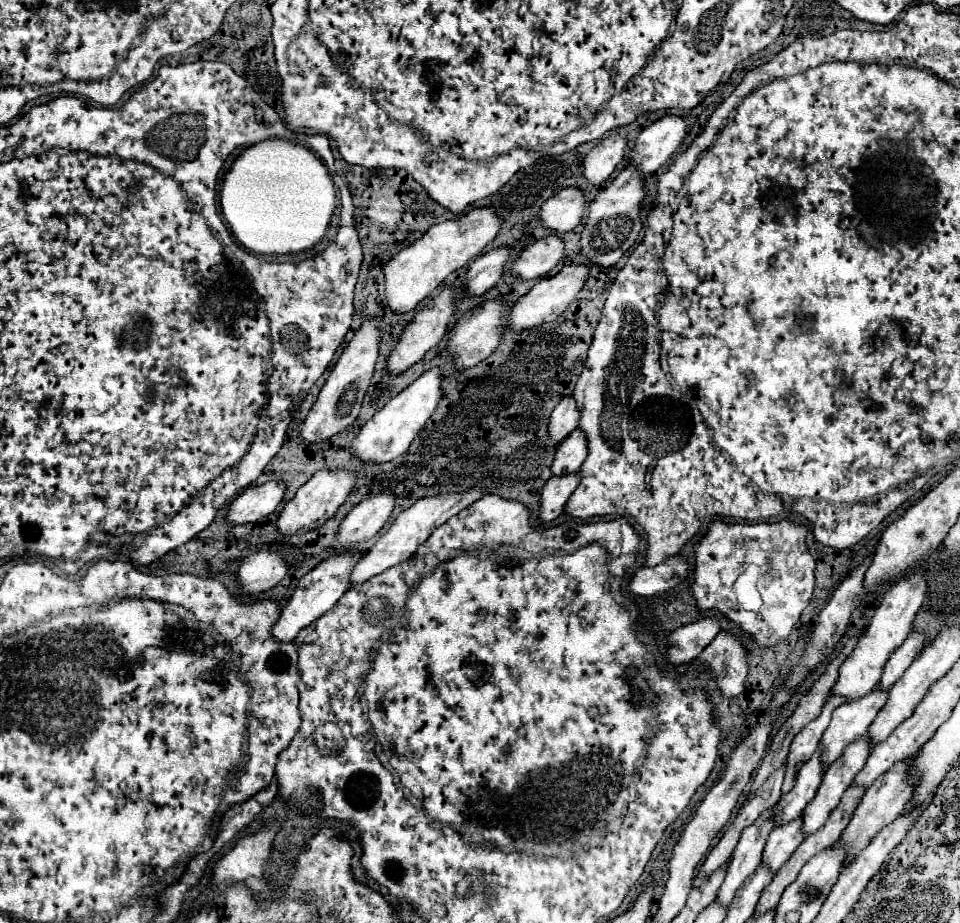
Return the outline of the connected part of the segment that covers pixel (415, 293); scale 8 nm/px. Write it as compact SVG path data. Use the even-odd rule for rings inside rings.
M474 208L462 218L430 226L430 230L420 240L398 252L384 266L388 306L394 312L414 310L418 302L430 296L432 290L440 286L450 272L462 268L468 260L478 258L482 250L498 236L500 228L502 228L502 218L494 208Z

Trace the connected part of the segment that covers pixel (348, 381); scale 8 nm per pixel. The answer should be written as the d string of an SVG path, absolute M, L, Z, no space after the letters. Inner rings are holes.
M376 316L364 318L362 326L356 330L352 342L346 346L346 350L338 358L338 362L336 362L334 370L330 372L324 388L318 394L318 400L314 402L312 410L308 412L308 416L302 424L300 436L304 438L304 442L310 444L310 442L328 440L330 436L334 436L334 434L342 432L344 428L348 428L350 424L354 424L354 420L358 418L364 394L366 394L370 380L374 376L374 370L376 370L380 340L382 340L382 332L380 332L378 318Z

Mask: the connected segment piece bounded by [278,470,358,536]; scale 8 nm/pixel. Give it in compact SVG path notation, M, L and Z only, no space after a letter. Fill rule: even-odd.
M318 470L284 506L278 518L278 530L290 536L290 534L302 534L302 532L320 528L326 520L330 520L338 512L344 500L352 494L356 480L358 476L354 476L354 472L348 472L348 470Z

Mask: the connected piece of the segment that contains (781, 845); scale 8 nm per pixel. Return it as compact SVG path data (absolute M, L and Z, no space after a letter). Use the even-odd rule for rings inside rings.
M800 818L796 822L790 822L788 826L780 826L780 830L774 828L762 852L762 864L772 874L776 874L788 862L788 858L794 854L802 840L804 836L800 834Z

